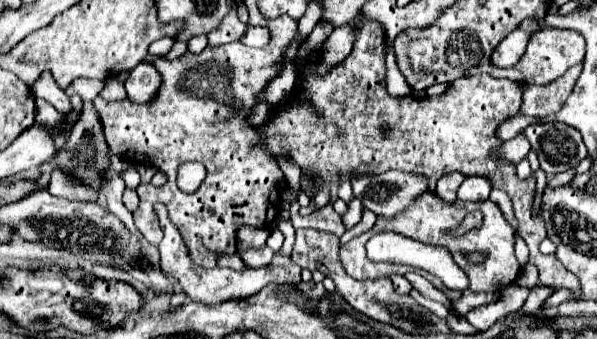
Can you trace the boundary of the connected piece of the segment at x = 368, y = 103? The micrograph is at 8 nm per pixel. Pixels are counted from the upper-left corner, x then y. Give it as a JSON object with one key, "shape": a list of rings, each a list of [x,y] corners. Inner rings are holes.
{"shape":[[[375,21],[361,25],[353,53],[325,77],[307,79],[303,95],[283,107],[267,125],[259,127],[263,147],[267,147],[275,159],[281,155],[293,157],[301,169],[309,167],[319,183],[331,189],[331,203],[325,207],[327,216],[319,219],[319,209],[315,209],[311,215],[301,217],[297,209],[289,209],[293,227],[319,231],[319,221],[324,220],[324,229],[320,230],[341,237],[345,227],[341,215],[333,208],[333,201],[337,199],[341,177],[349,179],[353,173],[385,173],[387,169],[419,173],[429,179],[431,193],[435,193],[435,183],[445,173],[461,171],[463,175],[485,175],[513,201],[519,221],[517,233],[529,247],[529,263],[539,269],[539,283],[571,289],[573,295],[579,297],[577,277],[569,273],[555,255],[543,255],[539,251],[539,243],[545,239],[545,223],[539,213],[533,213],[535,177],[519,179],[515,165],[497,157],[497,149],[503,143],[497,137],[497,127],[513,117],[520,107],[521,113],[531,117],[557,113],[573,91],[581,69],[581,63],[573,65],[557,81],[549,85],[525,85],[525,89],[517,81],[479,73],[457,79],[445,97],[389,97],[385,91],[385,29]],[[317,111],[321,113],[319,117]],[[381,125],[389,127],[389,135],[381,133]]]}

